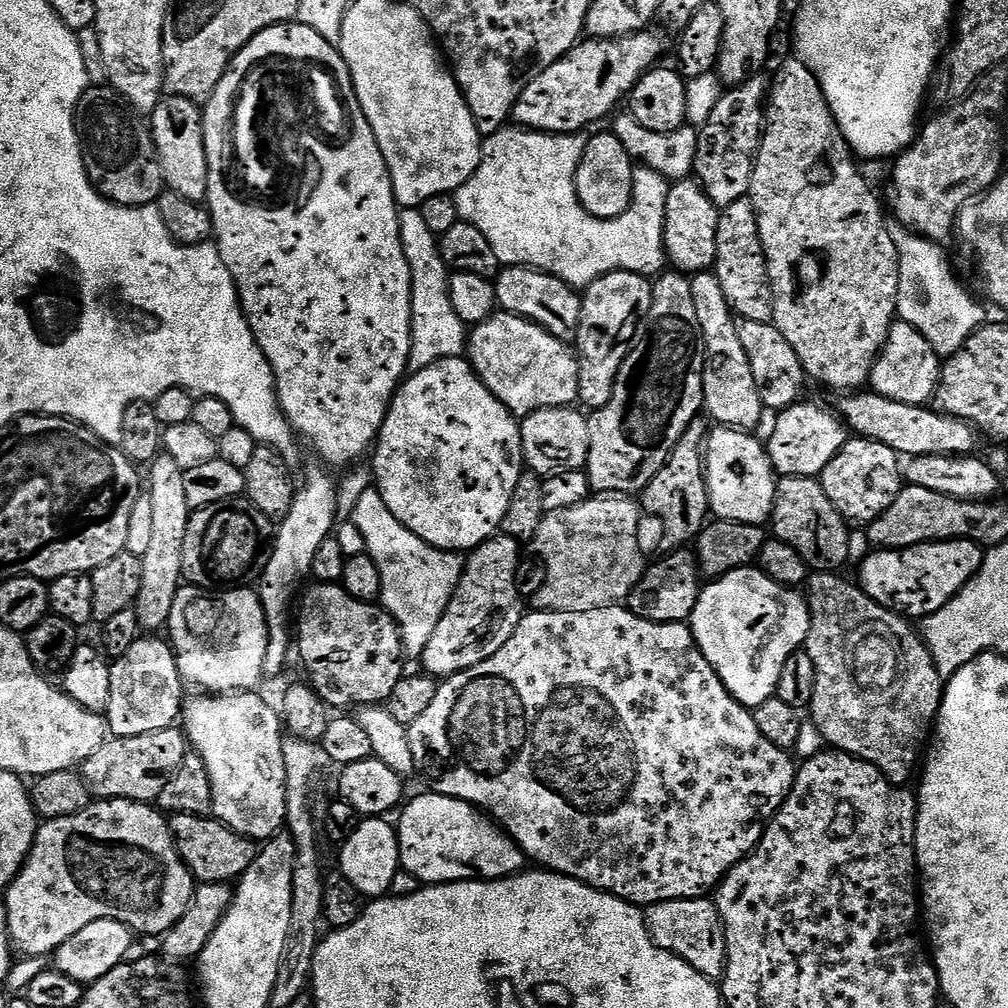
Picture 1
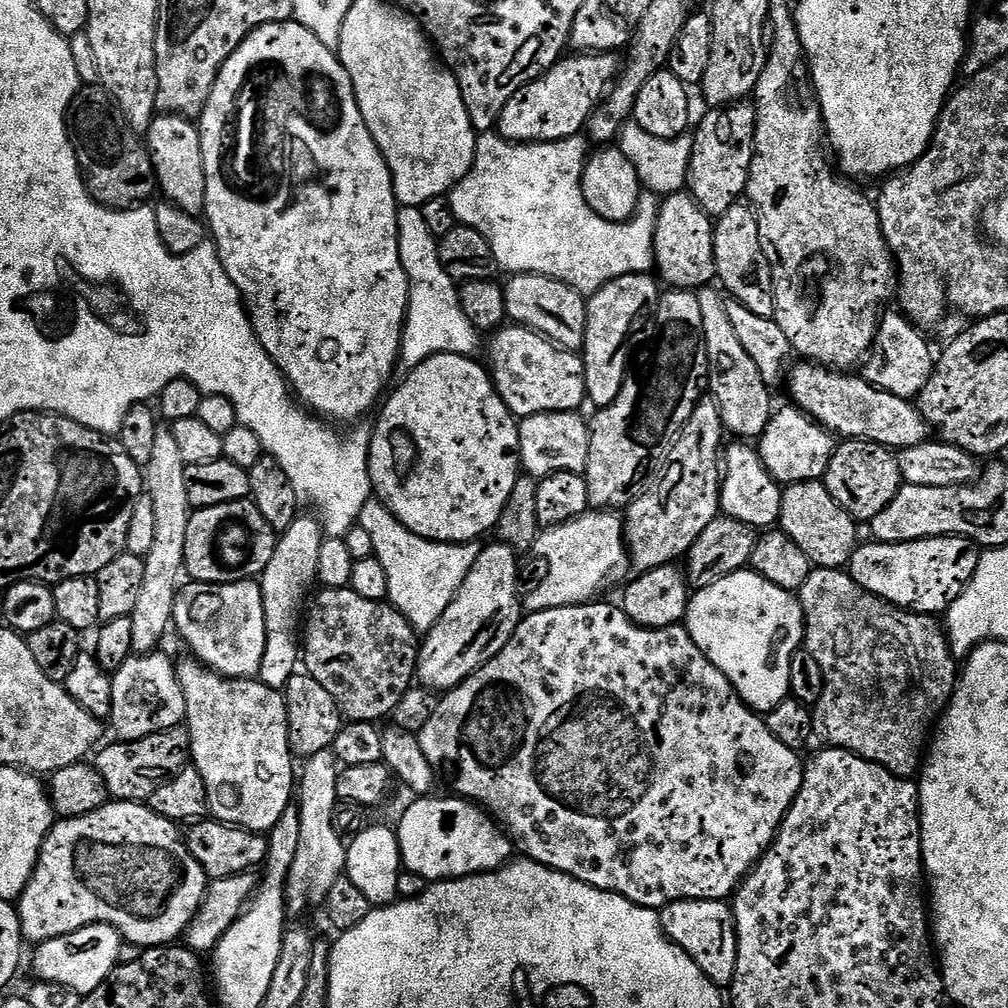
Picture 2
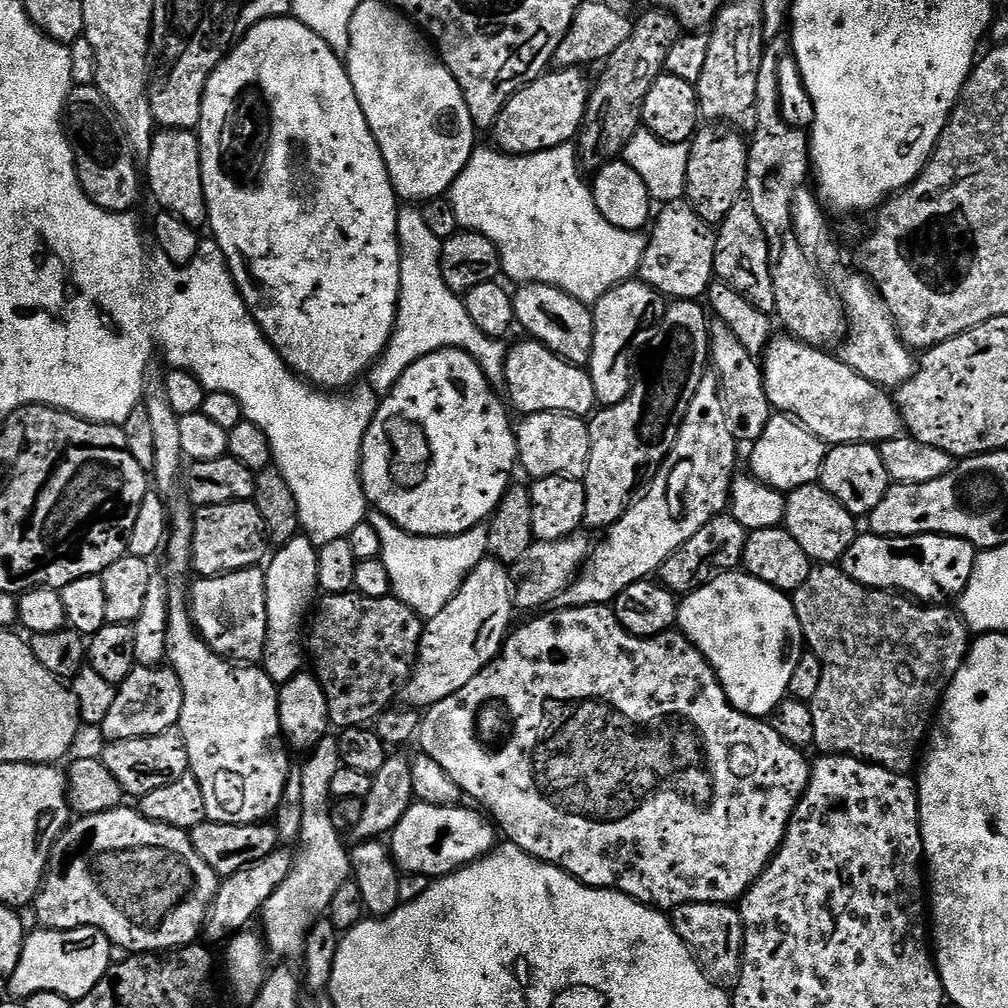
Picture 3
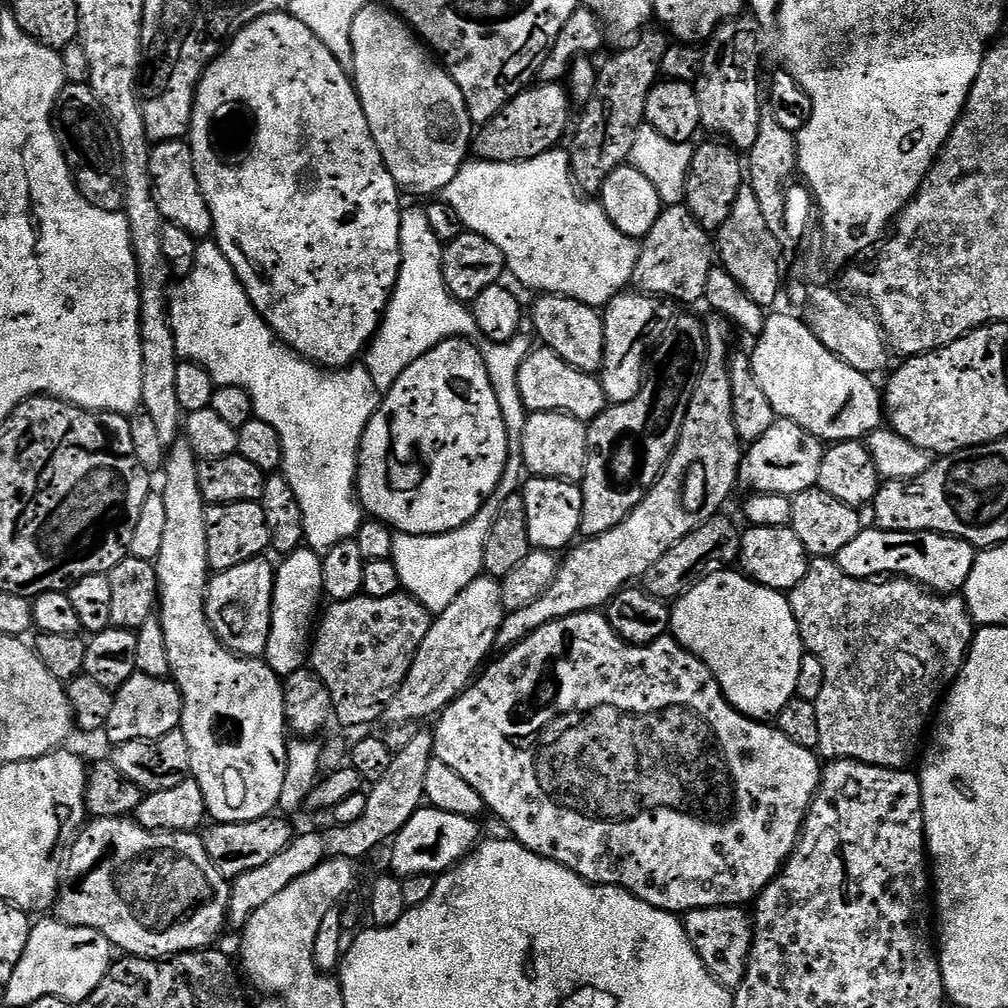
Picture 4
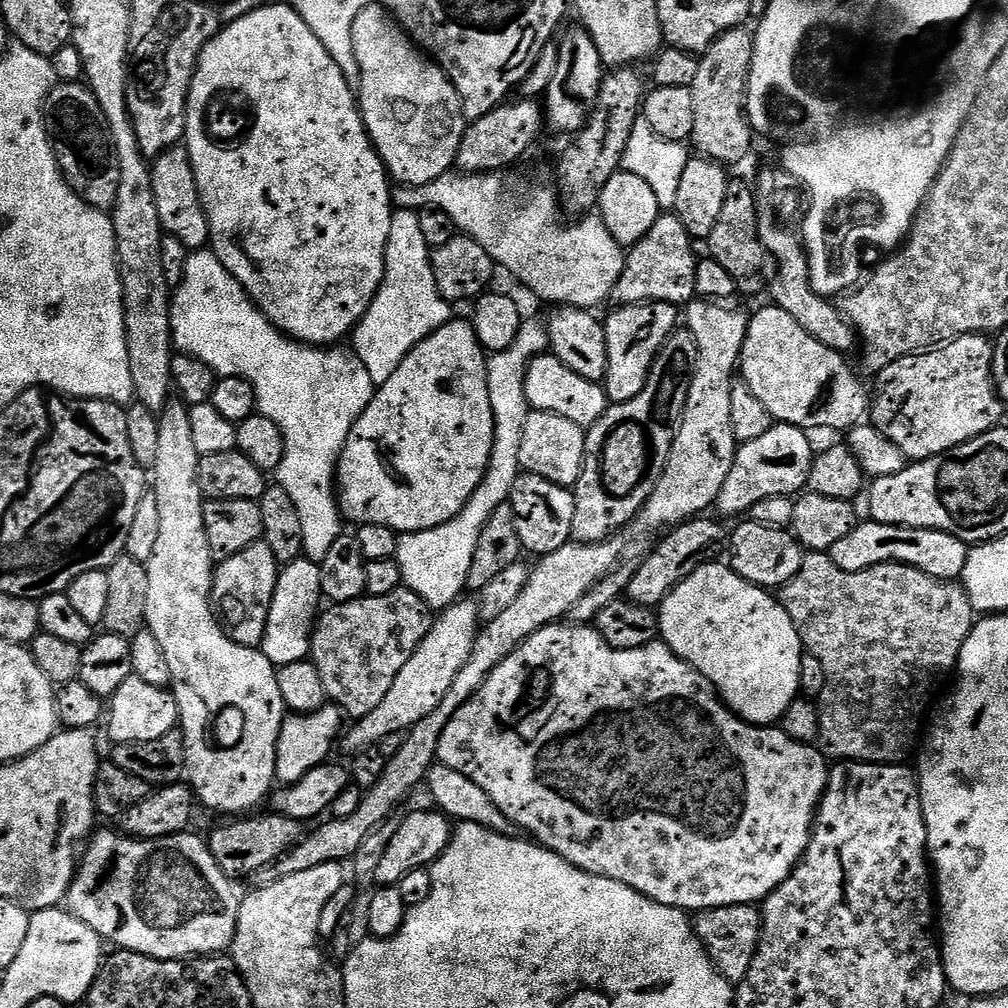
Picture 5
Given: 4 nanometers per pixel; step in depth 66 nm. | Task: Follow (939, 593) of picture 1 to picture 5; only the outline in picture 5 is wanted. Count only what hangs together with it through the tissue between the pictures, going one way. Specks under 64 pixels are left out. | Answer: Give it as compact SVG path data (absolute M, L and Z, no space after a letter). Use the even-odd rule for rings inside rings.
M875 522L857 523L846 538L834 542L830 553L833 562L842 570L857 572L879 564L909 564L939 580L956 582L964 575L969 545L948 532L933 528L903 528Z

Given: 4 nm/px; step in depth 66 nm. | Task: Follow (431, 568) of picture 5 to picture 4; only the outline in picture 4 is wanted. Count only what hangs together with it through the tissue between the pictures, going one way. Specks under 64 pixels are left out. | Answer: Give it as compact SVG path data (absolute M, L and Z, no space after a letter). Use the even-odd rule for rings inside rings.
M521 334L510 342L493 342L484 340L479 345L482 362L486 366L486 374L490 374L490 386L494 386L494 398L498 398L498 406L502 406L502 422L506 422L508 431L508 461L504 473L498 482L495 492L488 501L458 530L443 532L437 536L406 536L396 534L392 537L392 561L398 570L398 578L403 591L412 596L426 610L439 614L484 572L484 551L486 538L490 538L490 526L498 514L498 506L506 498L517 495L522 488L522 477L525 475L522 458L522 430L526 430L526 422L530 415L528 407L522 402L522 394L518 390L518 370L534 344Z

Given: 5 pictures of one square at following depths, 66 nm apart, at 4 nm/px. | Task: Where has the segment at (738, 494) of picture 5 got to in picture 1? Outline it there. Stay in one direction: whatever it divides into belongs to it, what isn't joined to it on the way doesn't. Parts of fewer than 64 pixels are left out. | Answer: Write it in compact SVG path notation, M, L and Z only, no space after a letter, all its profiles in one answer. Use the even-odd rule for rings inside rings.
M794 403L779 413L775 417L776 425L772 428L772 437L766 440L768 457L773 468L776 469L777 477L819 477L824 467L850 439L843 419L835 411L827 412L816 404L804 403Z

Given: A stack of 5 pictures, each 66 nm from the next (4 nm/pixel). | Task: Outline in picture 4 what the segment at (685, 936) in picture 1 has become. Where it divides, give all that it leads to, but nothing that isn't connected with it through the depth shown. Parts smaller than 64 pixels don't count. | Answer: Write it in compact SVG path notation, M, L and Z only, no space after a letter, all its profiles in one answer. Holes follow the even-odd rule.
M740 906L731 908L695 908L689 912L683 913L682 919L684 929L694 946L698 950L698 958L710 970L710 974L716 978L716 981L726 989L734 990L742 982L742 978L748 969L748 955L752 949L752 922L749 913Z

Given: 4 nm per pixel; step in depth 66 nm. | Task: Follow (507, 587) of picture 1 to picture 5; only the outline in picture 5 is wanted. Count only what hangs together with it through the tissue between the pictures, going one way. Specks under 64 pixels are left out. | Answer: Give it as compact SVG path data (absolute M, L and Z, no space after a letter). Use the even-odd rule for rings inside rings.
M461 599L435 617L430 634L426 634L418 650L414 650L410 662L406 662L402 670L398 670L398 678L394 678L394 686L390 686L386 698L382 698L382 706L359 717L353 723L356 725L349 730L348 737L346 732L343 740L345 739L344 744L349 748L349 753L355 754L364 748L379 745L386 734L407 732L415 724L422 722L422 718L426 718L426 714L430 714L430 710L434 710L438 702L442 702L442 698L446 698L454 678L458 678L458 670L466 666L482 627L477 601L468 599Z

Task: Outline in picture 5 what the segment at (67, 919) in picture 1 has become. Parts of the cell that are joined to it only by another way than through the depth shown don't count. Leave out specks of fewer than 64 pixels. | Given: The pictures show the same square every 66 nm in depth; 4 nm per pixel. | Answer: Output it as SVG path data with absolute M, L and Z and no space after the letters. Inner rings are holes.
M97 831L87 841L86 847L79 857L76 877L72 879L72 885L66 897L67 911L78 917L82 922L86 922L86 926L90 926L90 930L98 933L101 941L107 942L109 945L111 945L110 943L116 944L112 946L125 952L137 952L150 958L187 960L189 958L203 958L213 954L224 954L231 949L232 940L236 937L241 897L239 895L236 896L236 888L232 885L235 884L233 877L227 876L218 866L218 862L214 862L214 854L208 849L208 841L203 835L201 837L192 836L193 833L187 831L176 832L172 836L163 836L153 840L137 840L136 837L121 834L119 831L116 831L117 833L99 832Z

